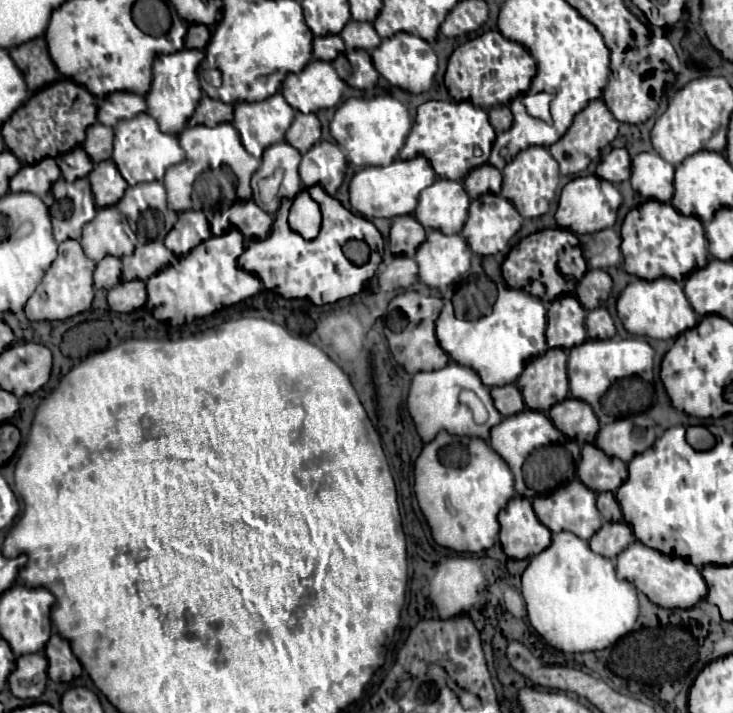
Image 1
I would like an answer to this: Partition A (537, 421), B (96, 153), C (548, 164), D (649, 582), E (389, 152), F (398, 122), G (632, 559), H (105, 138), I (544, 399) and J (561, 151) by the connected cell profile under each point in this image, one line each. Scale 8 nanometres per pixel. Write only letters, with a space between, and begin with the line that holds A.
A
B H
C
D G
E F
I
J

